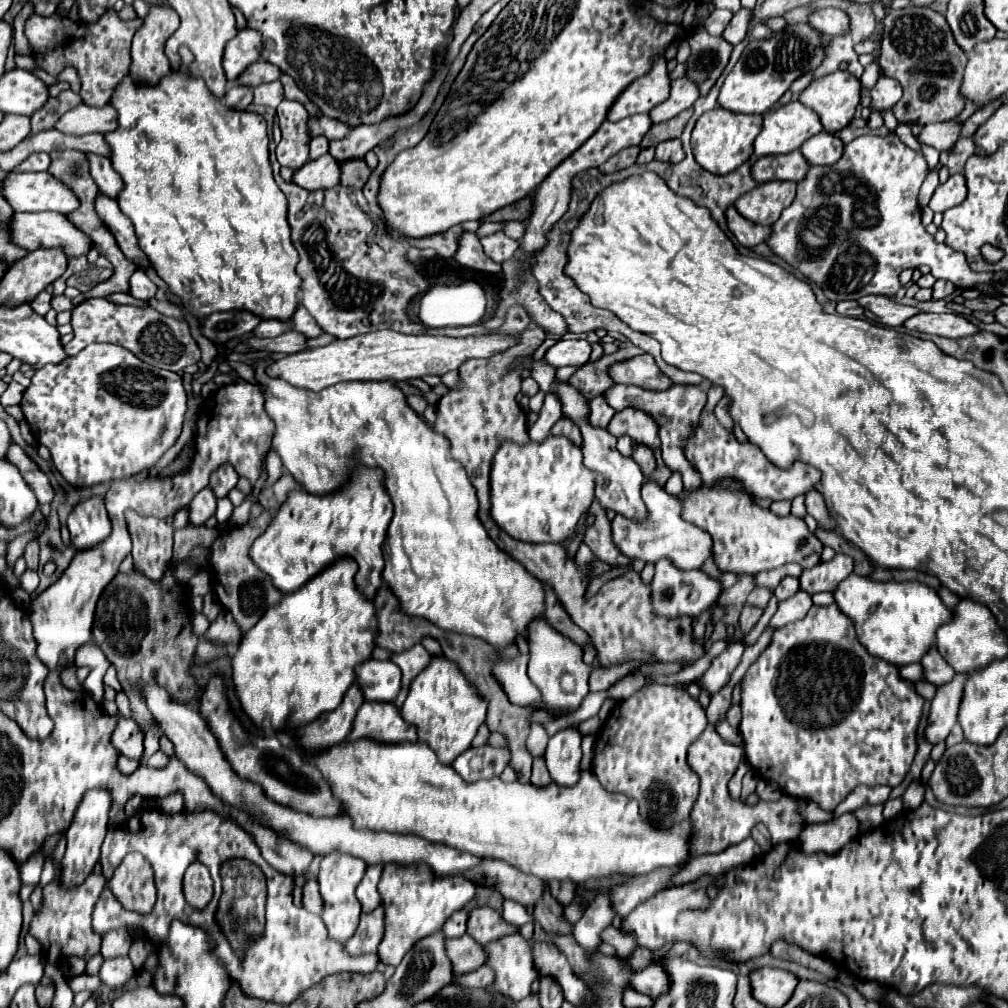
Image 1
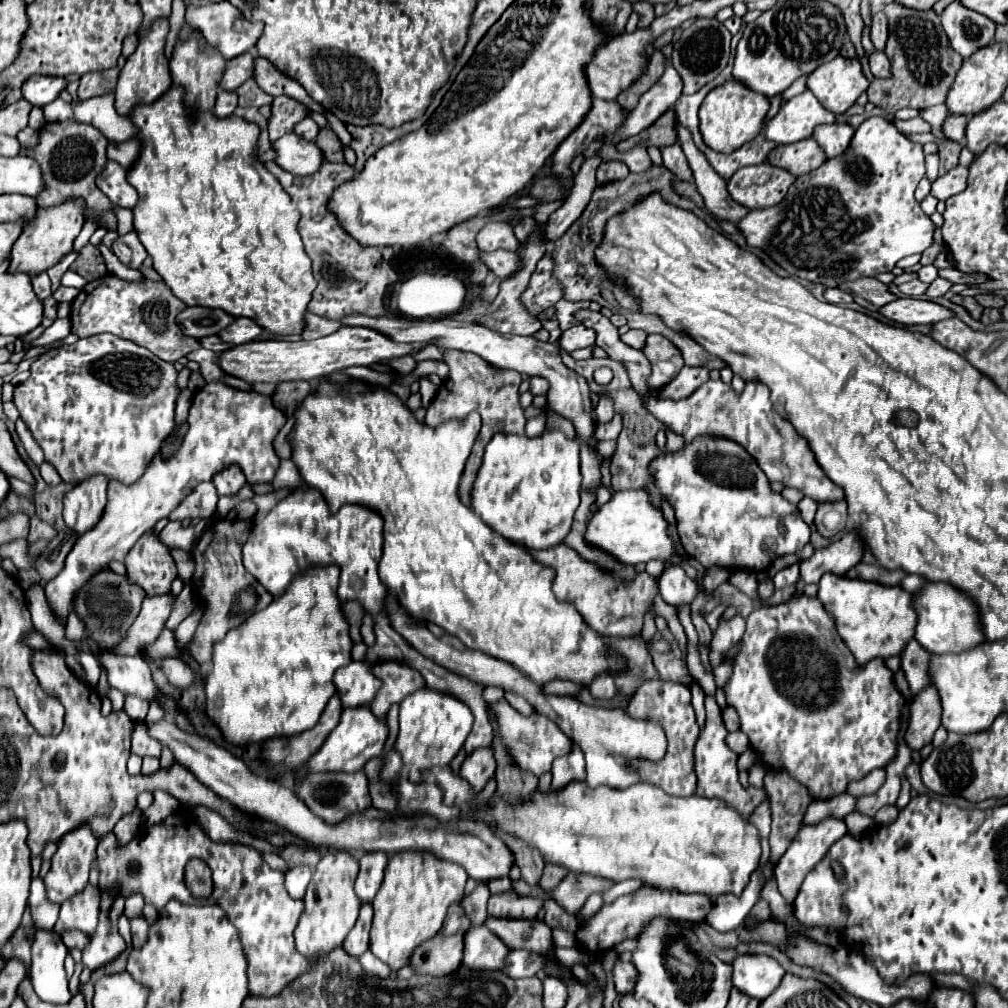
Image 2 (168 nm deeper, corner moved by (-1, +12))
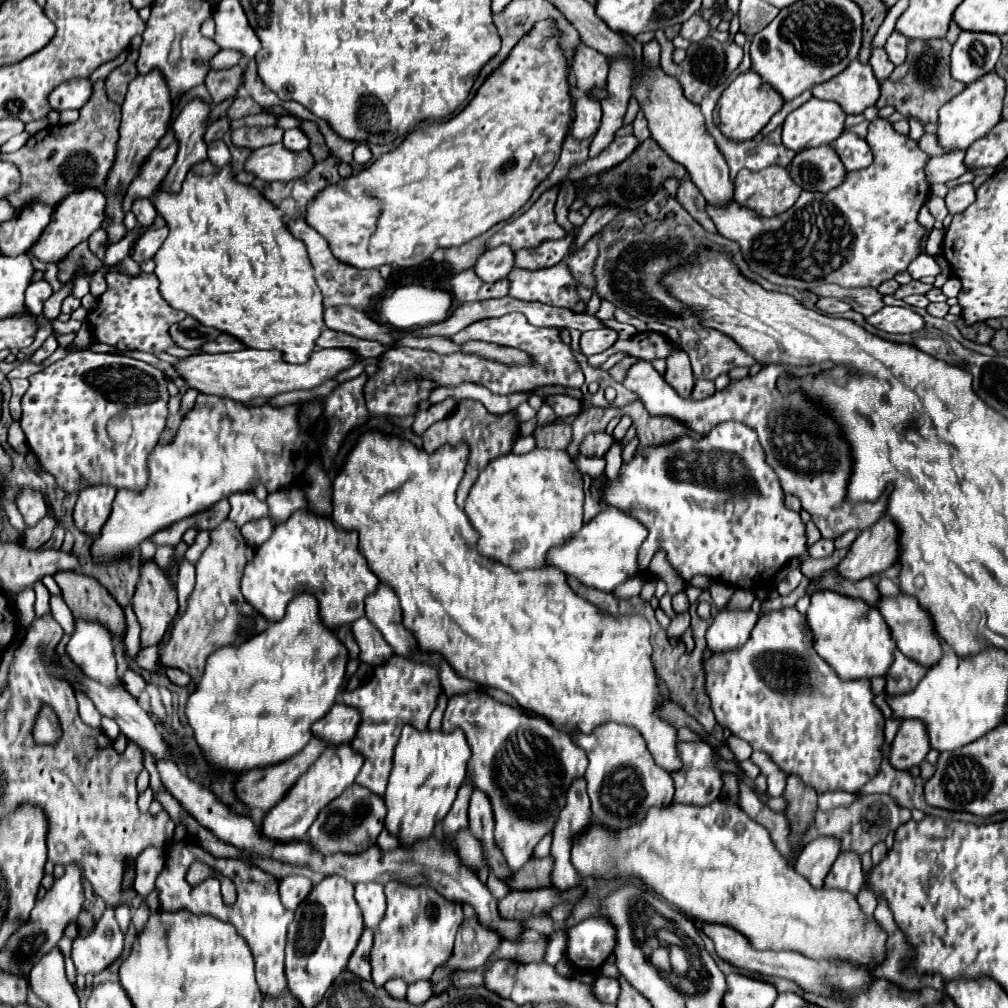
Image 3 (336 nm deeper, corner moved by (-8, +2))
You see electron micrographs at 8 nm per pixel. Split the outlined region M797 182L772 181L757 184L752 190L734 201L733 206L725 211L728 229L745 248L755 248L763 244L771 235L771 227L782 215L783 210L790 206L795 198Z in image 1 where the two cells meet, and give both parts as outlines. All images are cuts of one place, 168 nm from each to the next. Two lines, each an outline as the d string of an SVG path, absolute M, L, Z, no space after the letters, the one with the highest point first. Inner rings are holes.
M772 181L757 184L734 201L734 208L744 218L772 227L795 198L797 182Z
M734 205L725 211L728 229L745 248L755 248L763 244L771 235L771 227L756 224L739 214Z

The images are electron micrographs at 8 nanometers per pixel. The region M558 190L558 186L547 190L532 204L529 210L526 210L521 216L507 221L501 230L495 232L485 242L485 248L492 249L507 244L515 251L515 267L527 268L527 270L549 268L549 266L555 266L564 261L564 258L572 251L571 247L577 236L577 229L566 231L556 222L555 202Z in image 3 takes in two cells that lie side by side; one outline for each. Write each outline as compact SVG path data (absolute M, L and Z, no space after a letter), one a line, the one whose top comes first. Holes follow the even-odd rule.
M559 187L547 190L521 216L506 222L505 226L495 232L485 242L486 249L497 248L507 244L517 251L535 248L544 240L555 240L566 236L567 231L557 224L555 219L555 202Z
M577 229L567 231L566 236L555 240L544 240L535 248L524 248L515 251L515 267L536 270L549 268L564 261L568 253L572 251L574 239L577 236Z

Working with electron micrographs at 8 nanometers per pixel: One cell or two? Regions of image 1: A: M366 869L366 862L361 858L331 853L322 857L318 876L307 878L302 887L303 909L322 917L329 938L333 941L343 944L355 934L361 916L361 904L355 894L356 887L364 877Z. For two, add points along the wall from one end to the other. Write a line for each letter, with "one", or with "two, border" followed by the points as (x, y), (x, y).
A: two, border (317, 877), (316, 884), (323, 899), (321, 915)

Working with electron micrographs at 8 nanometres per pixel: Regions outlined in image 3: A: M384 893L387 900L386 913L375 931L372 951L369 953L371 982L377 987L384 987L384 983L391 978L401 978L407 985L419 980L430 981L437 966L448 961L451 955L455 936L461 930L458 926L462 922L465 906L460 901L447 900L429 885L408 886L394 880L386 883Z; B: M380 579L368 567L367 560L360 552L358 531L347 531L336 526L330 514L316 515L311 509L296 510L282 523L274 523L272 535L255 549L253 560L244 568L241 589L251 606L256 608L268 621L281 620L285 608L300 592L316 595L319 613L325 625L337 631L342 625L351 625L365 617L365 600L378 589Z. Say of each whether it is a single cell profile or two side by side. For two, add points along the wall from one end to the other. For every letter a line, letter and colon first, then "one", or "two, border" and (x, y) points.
A: one
B: one

